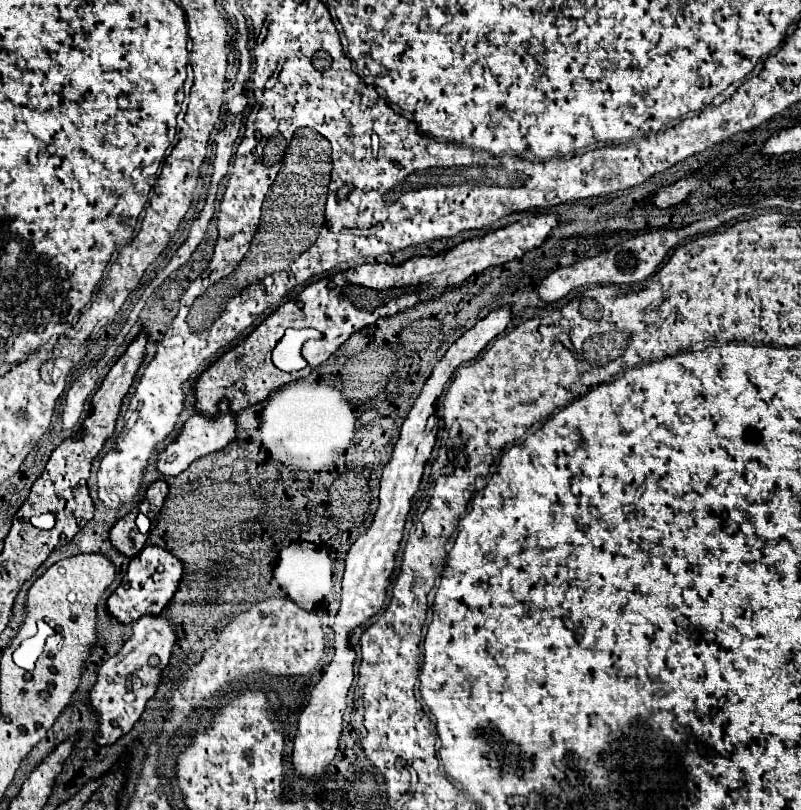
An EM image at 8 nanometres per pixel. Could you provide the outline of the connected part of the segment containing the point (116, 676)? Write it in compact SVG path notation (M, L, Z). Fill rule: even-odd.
M161 614L161 616L143 616L133 624L131 638L123 644L123 648L111 656L107 662L103 662L97 670L97 682L89 690L87 702L91 704L91 710L99 718L97 734L93 742L97 746L111 746L121 736L125 736L133 724L139 720L139 716L145 710L147 700L155 694L161 670L167 666L171 650L175 644L175 630L173 624ZM157 656L161 662L161 668L151 668L149 658Z

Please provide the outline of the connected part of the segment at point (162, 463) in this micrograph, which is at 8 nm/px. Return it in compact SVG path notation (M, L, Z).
M223 400L223 402L221 402L221 408L219 408L219 416L207 420L207 416L193 414L193 416L183 424L179 436L177 436L163 452L159 452L159 456L157 456L157 472L159 472L161 476L167 476L167 478L179 476L193 460L197 460L197 458L201 458L201 456L207 456L207 454L211 454L211 452L223 450L233 438L235 438L235 414L229 412L229 406L227 406L225 400Z

